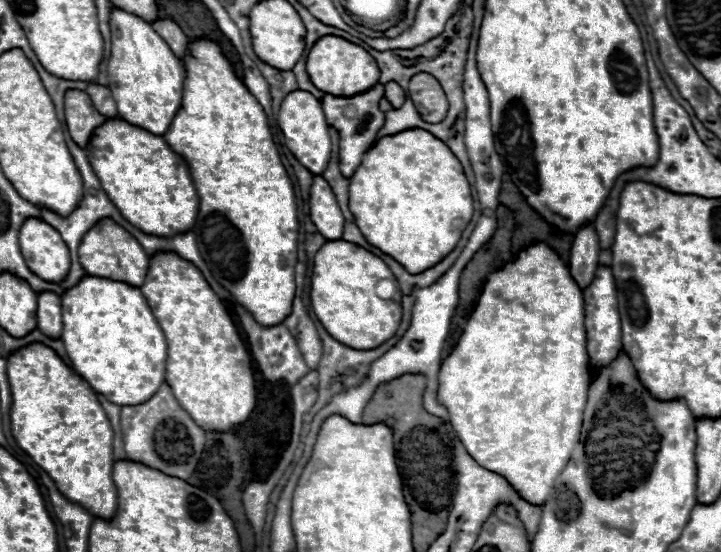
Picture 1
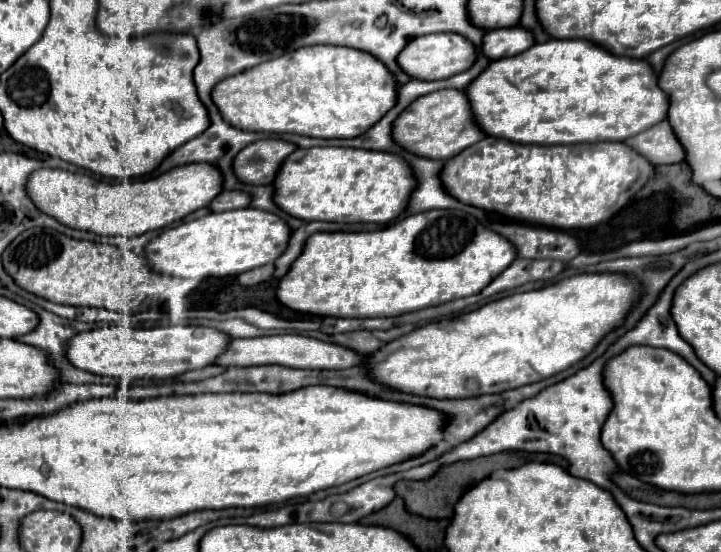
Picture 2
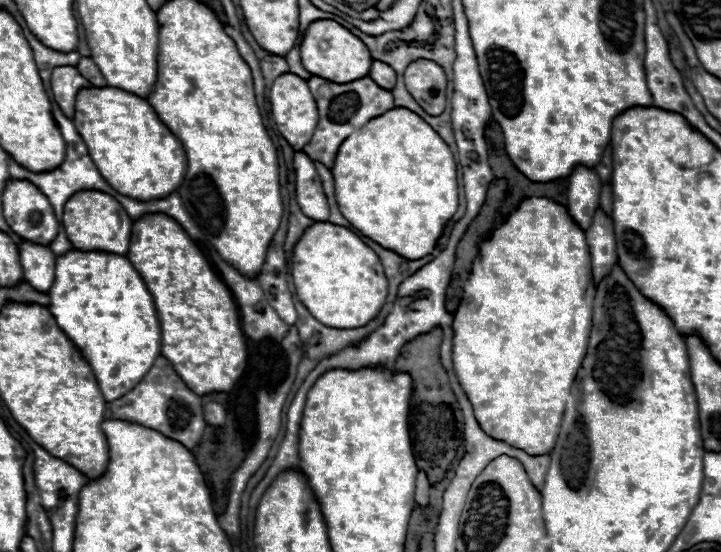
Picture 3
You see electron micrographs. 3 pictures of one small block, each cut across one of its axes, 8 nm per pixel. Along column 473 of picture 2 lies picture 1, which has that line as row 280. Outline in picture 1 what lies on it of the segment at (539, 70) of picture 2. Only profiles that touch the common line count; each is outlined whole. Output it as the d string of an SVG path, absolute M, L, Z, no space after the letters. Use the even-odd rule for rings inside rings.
M84 276L62 296L64 336L74 372L112 404L144 404L164 382L166 338L140 288Z

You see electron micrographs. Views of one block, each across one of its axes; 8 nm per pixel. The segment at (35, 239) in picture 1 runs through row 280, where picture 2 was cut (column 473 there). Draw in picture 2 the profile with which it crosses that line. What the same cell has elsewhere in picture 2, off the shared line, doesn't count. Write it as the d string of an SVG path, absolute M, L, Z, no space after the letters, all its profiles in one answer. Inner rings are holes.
M442 32L442 34L428 34L428 36L418 36L406 44L406 48L398 54L396 62L398 66L416 80L444 80L454 76L456 72L464 72L470 62L474 62L476 56L474 44L468 40L462 40L462 36L454 36L452 32Z

